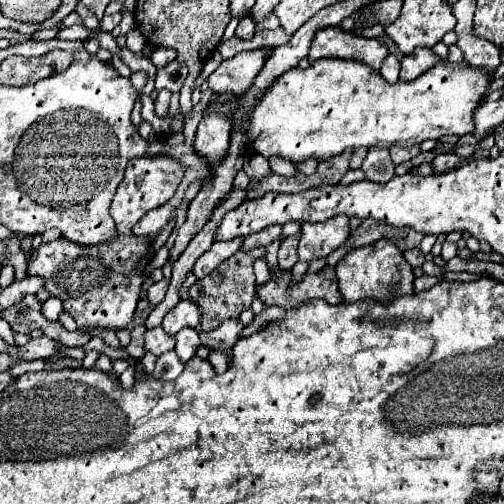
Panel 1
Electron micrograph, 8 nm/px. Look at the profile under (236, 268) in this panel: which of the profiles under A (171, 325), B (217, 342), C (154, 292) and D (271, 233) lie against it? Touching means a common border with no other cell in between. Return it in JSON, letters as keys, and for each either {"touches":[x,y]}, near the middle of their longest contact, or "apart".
{"A":{"touches":[197,306]},"B":{"touches":[221,323]},"C":"apart","D":{"touches":[251,249]}}

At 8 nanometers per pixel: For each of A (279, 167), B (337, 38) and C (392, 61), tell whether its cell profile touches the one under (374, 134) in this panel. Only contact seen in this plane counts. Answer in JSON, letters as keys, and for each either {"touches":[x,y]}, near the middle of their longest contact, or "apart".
{"A":{"touches":[283,158]},"B":{"touches":[348,59]},"C":{"touches":[387,80]}}

